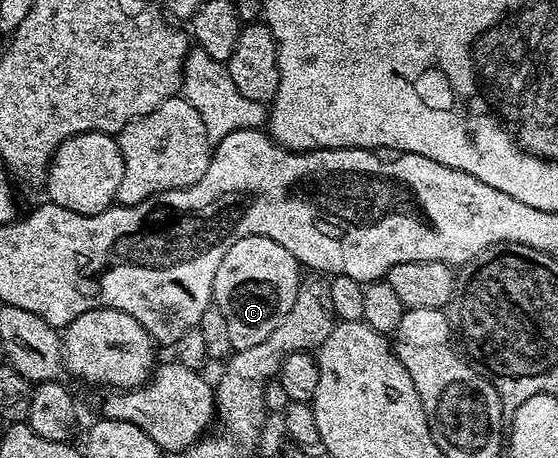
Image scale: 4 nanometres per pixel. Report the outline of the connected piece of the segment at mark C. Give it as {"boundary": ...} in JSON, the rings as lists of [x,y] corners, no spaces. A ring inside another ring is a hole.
{"boundary":[[[250,235],[225,253],[221,265],[217,265],[215,278],[211,280],[211,294],[214,306],[221,309],[221,317],[225,317],[225,325],[229,325],[229,341],[232,348],[248,347],[257,345],[285,321],[285,313],[293,309],[293,301],[297,301],[297,289],[301,278],[301,264],[296,261],[277,241],[273,241],[264,235]]]}

